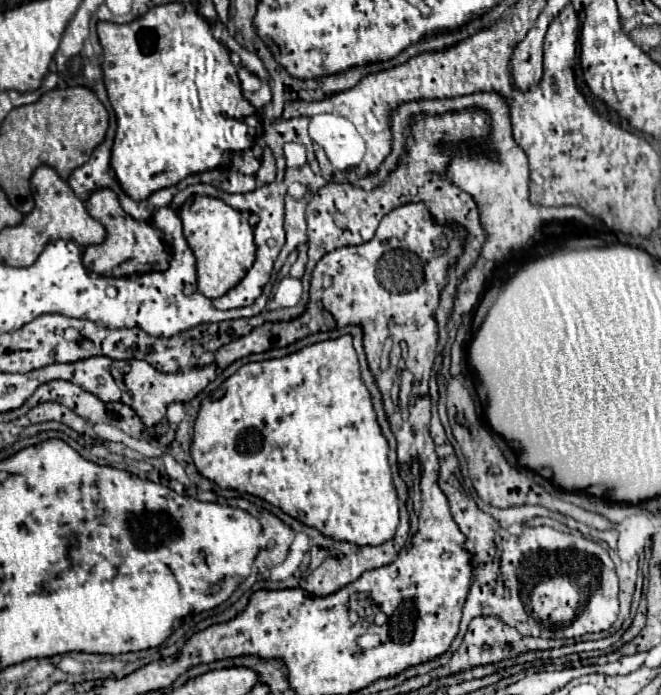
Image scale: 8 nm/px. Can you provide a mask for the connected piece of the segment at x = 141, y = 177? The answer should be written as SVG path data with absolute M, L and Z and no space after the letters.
M161 4L131 24L99 22L97 34L103 46L105 86L117 114L111 166L121 188L133 200L147 200L153 192L173 186L189 174L229 164L233 152L255 144L259 128L245 124L245 118L257 116L257 108L241 94L241 82L237 68L229 60L229 50L213 38L209 22L191 4Z

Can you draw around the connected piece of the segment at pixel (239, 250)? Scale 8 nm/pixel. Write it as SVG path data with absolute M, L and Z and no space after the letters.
M193 196L181 210L179 218L183 222L183 234L197 258L197 288L207 298L221 298L231 288L235 288L255 262L257 244L253 240L253 228L249 226L243 212L233 210L219 198Z

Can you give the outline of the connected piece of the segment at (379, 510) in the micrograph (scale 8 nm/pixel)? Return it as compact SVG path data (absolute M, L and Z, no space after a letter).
M351 336L317 342L295 354L283 356L283 358L265 360L265 362L249 362L223 382L223 390L225 390L225 394L221 398L213 400L209 396L201 402L201 408L199 408L199 414L195 420L191 458L197 466L197 470L207 480L215 482L221 488L231 488L231 490L253 494L253 496L281 508L285 514L299 520L301 524L311 526L315 530L319 530L321 534L327 534L329 538L335 538L341 542L351 542L351 544L359 544L359 546L377 546L395 536L395 528L399 522L399 506L397 506L397 492L391 482L391 470L389 470L389 462L387 462L387 440L383 438L381 428L377 424L369 392L367 392L365 384L361 382L359 362L357 362L357 354L351 344Z

